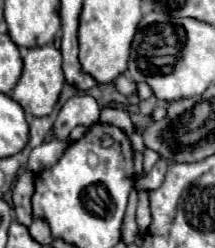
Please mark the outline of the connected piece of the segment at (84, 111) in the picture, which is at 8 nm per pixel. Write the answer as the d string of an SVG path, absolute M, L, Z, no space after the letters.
M89 94L71 96L59 110L59 116L51 128L51 136L61 142L69 142L69 132L77 126L93 126L99 120L99 108Z

